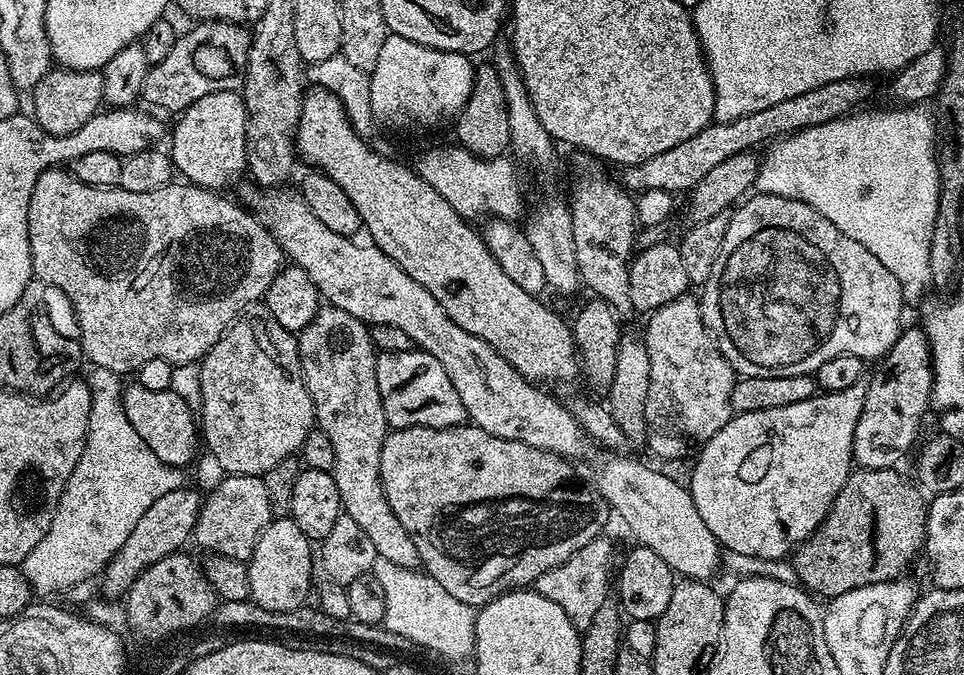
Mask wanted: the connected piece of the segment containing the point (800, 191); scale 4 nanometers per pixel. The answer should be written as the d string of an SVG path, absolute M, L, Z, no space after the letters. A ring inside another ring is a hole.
M904 104L895 107L884 108L881 112L856 110L849 115L841 116L838 120L828 121L824 125L810 126L792 135L777 139L768 149L773 148L759 161L754 188L757 193L766 196L805 200L811 208L818 210L818 214L822 214L822 218L834 222L834 226L838 226L838 230L842 230L842 234L846 234L846 238L854 238L854 242L866 246L866 250L870 250L870 254L874 254L874 258L878 258L878 262L882 262L882 266L886 266L886 270L890 270L890 274L894 274L894 278L898 278L900 289L904 291L905 297L912 301L923 294L928 286L928 279L934 276L934 272L930 268L930 246L934 238L934 224L938 218L940 202L940 179L938 178L938 162L936 161L938 133L933 113L927 107L920 104Z

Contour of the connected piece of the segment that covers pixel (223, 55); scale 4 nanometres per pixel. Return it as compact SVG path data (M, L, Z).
M206 20L193 23L193 25L189 32L181 31L177 35L170 54L162 62L151 65L145 76L143 99L148 99L150 103L157 104L160 108L169 108L172 114L183 112L198 98L210 92L221 91L222 84L219 84L219 80L228 80L235 72L236 75L243 73L244 67L248 64L248 51L252 45L251 31L232 30L236 32L228 32L230 24L226 20Z

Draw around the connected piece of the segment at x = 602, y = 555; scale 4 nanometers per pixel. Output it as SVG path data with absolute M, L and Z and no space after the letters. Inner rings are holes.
M601 534L586 542L586 546L582 546L577 552L571 552L566 562L543 572L534 585L534 591L542 598L556 602L580 630L587 628L607 597L604 596L608 592L608 576L604 573L604 564L612 560L612 544L606 537L607 535Z

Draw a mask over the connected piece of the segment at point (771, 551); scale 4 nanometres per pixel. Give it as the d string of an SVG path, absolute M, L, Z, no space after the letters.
M859 380L850 390L840 390L838 392L826 392L806 398L806 402L794 402L794 406L774 406L774 410L754 410L753 412L741 412L733 415L731 420L718 430L710 439L705 440L695 457L693 480L690 487L694 506L698 514L702 514L702 522L714 534L716 543L721 549L737 552L738 554L753 555L754 558L764 558L772 560L785 559L795 549L796 545L803 542L815 528L823 524L828 518L828 511L832 508L834 498L838 490L846 482L846 478L854 470L854 461L852 459L852 447L854 446L854 426L858 426L858 418L862 414L862 406L866 402L868 393L868 380Z

